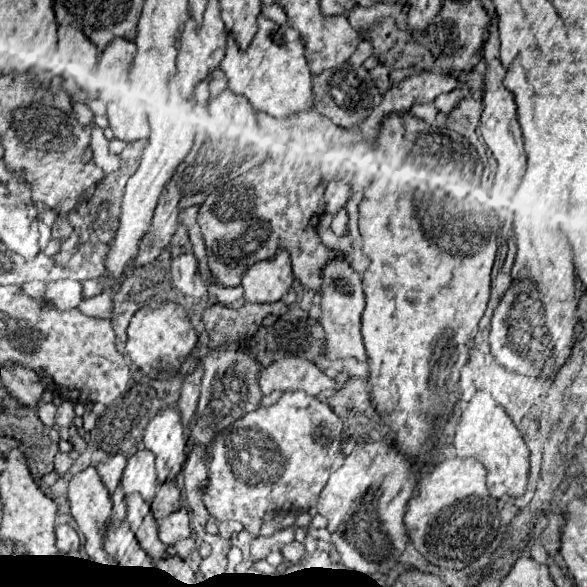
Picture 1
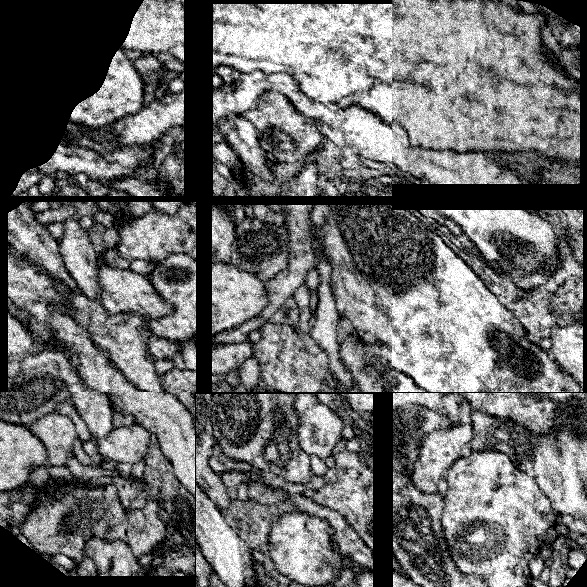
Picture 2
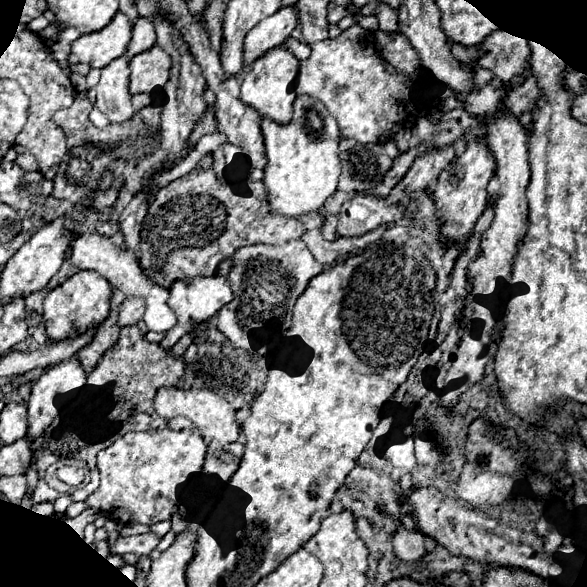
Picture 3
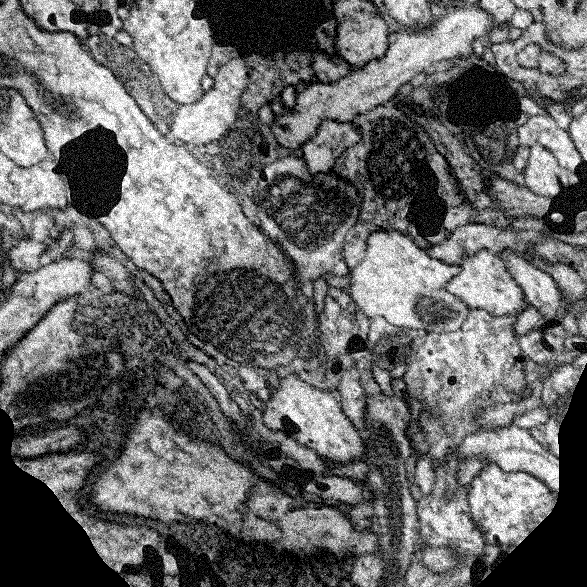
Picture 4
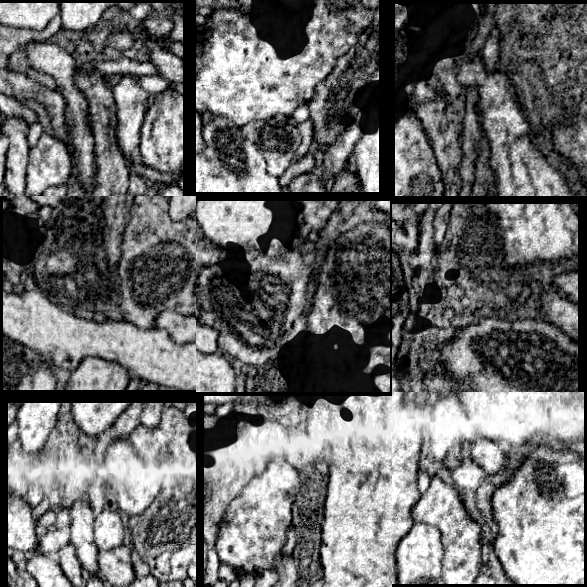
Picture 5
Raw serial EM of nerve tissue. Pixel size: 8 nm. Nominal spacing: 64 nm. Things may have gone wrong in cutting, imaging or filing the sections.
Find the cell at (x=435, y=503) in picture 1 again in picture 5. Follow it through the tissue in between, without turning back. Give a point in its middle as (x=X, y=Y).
(x=419, y=560)

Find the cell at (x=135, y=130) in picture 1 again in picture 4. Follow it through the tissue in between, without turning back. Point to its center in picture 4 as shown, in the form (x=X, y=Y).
(x=543, y=130)

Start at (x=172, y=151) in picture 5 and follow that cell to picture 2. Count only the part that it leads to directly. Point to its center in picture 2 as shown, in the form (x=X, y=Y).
(x=120, y=290)

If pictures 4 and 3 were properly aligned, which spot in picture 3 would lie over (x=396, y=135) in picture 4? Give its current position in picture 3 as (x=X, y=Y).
(x=162, y=231)

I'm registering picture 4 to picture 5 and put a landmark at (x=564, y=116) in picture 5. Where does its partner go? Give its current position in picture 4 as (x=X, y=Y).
(x=225, y=560)

